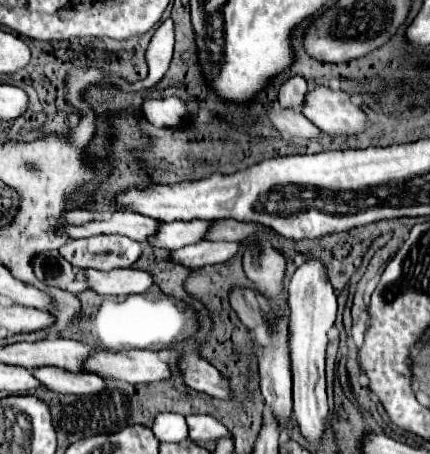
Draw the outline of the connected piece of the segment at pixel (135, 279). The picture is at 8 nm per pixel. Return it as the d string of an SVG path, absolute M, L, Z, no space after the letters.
M126 268L126 270L108 270L108 272L100 270L84 270L84 272L90 282L90 288L102 296L144 294L150 290L150 286L154 286L152 274L144 270Z

